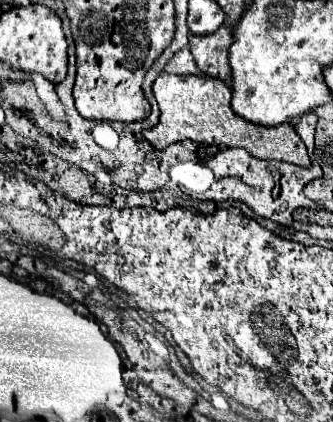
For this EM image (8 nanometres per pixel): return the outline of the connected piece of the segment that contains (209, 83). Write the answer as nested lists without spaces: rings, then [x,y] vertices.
[[[164,72],[154,80],[154,96],[160,106],[160,122],[150,130],[142,130],[142,136],[158,150],[164,150],[172,142],[192,140],[198,144],[240,146],[246,148],[254,158],[282,160],[302,168],[310,166],[306,146],[302,144],[302,140],[298,140],[298,134],[290,124],[266,128],[240,118],[230,108],[232,90],[222,80],[208,76],[178,76]]]

